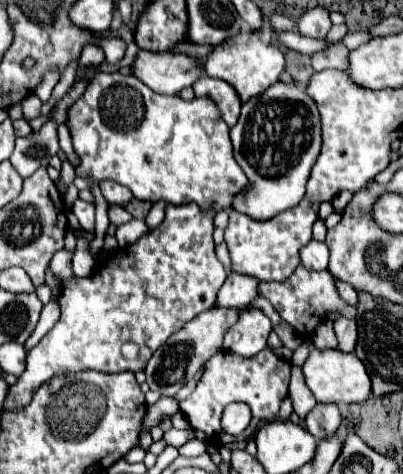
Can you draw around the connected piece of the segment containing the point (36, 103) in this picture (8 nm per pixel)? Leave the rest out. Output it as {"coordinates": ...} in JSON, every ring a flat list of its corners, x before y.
{"coordinates":[[33,94,33,96,27,96,23,100,23,118,25,120,33,120,33,118,39,118,41,116,41,106,43,102]]}

